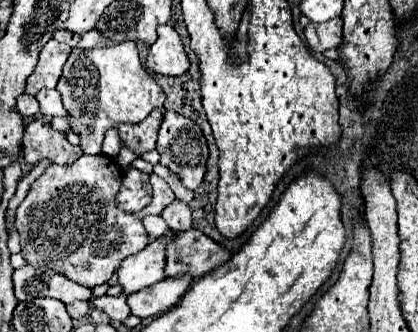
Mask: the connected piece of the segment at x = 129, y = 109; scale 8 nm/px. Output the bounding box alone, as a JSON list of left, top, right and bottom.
[57,41,165,155]

